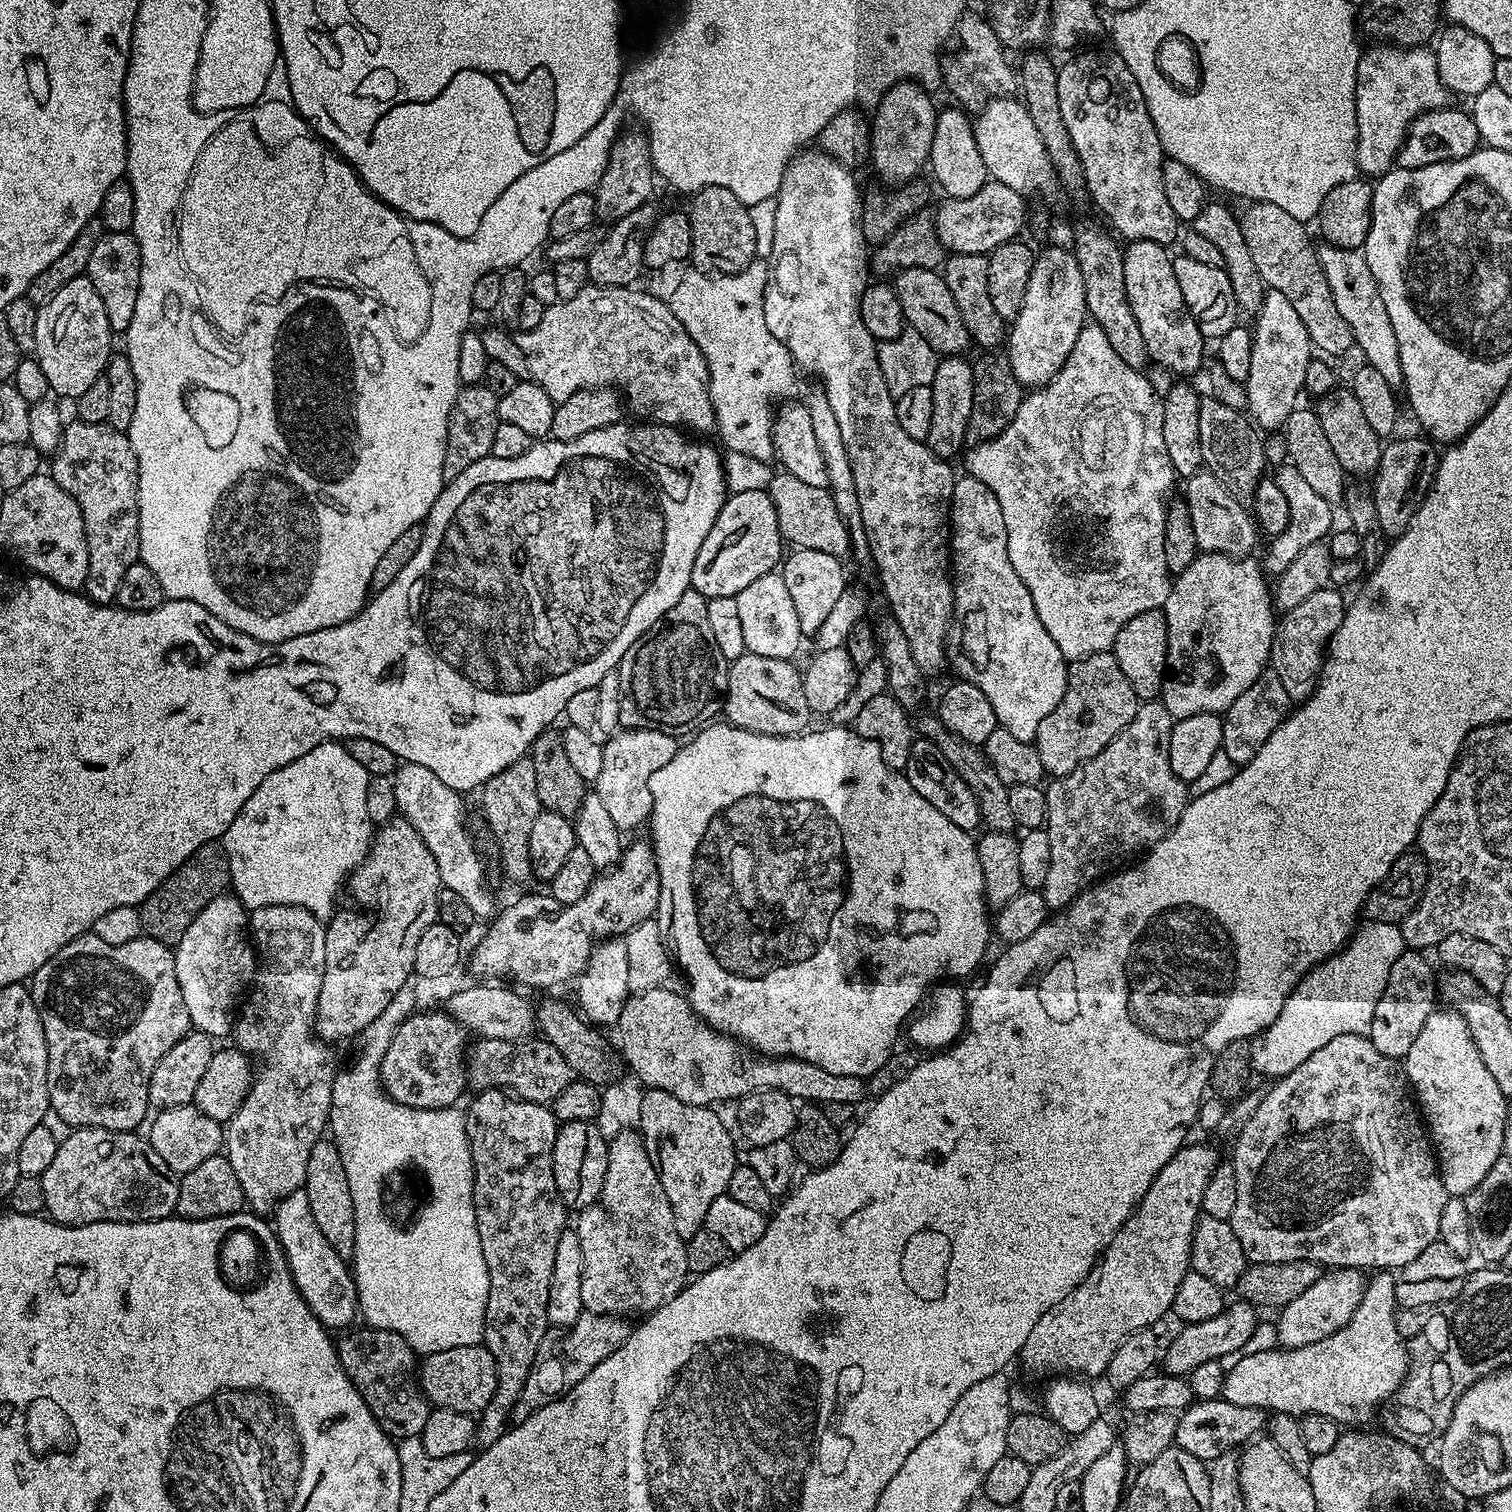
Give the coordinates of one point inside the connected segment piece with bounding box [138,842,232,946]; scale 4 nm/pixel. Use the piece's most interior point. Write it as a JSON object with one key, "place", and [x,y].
{"place":[165,914]}

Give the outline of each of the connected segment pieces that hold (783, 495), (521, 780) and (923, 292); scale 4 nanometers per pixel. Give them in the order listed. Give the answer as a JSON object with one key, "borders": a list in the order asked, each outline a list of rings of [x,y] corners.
{"borders":[[[[777,471],[767,486],[767,494],[774,502],[778,514],[778,530],[781,541],[792,543],[796,548],[822,550],[822,554],[834,554],[841,558],[850,552],[847,522],[838,512],[828,488],[810,486],[793,474]]],[[[525,758],[506,766],[494,778],[485,782],[484,820],[496,839],[496,850],[500,854],[500,868],[508,880],[524,884],[533,879],[530,862],[530,829],[534,827],[534,818],[541,812],[538,798],[538,782],[534,778],[534,766],[531,759]]],[[[912,267],[897,273],[892,282],[896,292],[896,297],[899,300],[899,305],[902,306],[905,323],[916,333],[922,334],[933,349],[941,357],[959,356],[966,352],[966,348],[971,347],[971,336],[966,330],[962,314],[958,311],[958,306],[954,303],[954,298],[950,295],[950,288],[946,285],[943,275],[933,268]]]]}

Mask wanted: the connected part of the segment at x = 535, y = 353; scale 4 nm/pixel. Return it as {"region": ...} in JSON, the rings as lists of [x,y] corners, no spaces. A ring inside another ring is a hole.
{"region":[[[589,286],[574,298],[547,305],[542,322],[516,336],[518,346],[522,346],[522,354],[526,354],[529,377],[557,402],[588,388],[624,388],[623,399],[627,407],[629,404],[640,415],[637,417],[647,418],[653,424],[668,424],[671,428],[687,430],[692,434],[711,433],[716,427],[715,410],[708,393],[708,370],[702,352],[665,301],[663,304],[658,297],[636,290],[632,286]]]}

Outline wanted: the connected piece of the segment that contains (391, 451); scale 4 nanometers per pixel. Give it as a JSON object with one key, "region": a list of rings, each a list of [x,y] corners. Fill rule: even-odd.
{"region":[[[615,107],[608,108],[606,114],[602,114],[602,118],[598,118],[598,122],[594,122],[594,126],[590,126],[590,130],[586,130],[586,134],[582,134],[582,138],[578,138],[578,142],[574,142],[574,146],[570,146],[566,150],[562,150],[562,154],[554,154],[546,162],[542,162],[542,166],[534,166],[534,170],[526,170],[526,174],[522,174],[522,178],[514,178],[514,182],[510,182],[510,186],[506,186],[506,190],[502,190],[502,194],[498,194],[498,198],[494,202],[494,206],[490,206],[490,210],[486,210],[486,218],[482,218],[482,226],[478,226],[478,230],[472,236],[462,236],[449,230],[443,223],[437,222],[431,218],[412,218],[407,221],[408,233],[410,234],[410,242],[414,246],[414,254],[418,258],[418,266],[422,270],[422,274],[426,274],[426,282],[430,282],[430,294],[432,301],[430,302],[430,322],[428,323],[428,336],[424,336],[424,340],[414,343],[416,348],[413,348],[411,343],[405,343],[404,347],[400,348],[403,343],[401,340],[392,340],[392,333],[388,332],[388,325],[384,324],[385,316],[380,316],[380,312],[376,312],[376,304],[372,304],[372,300],[356,300],[356,296],[348,296],[348,292],[332,292],[332,288],[298,288],[297,292],[288,292],[288,296],[277,298],[271,302],[265,302],[257,307],[254,315],[249,319],[246,335],[248,345],[252,348],[252,361],[246,362],[246,370],[240,368],[228,368],[228,364],[223,364],[219,360],[215,360],[211,356],[204,356],[204,352],[200,352],[200,348],[196,348],[196,343],[193,342],[191,334],[187,332],[186,326],[180,323],[162,322],[158,319],[163,313],[168,310],[167,303],[162,300],[162,294],[156,291],[154,287],[146,287],[141,285],[138,290],[138,306],[136,307],[137,319],[130,322],[126,339],[128,339],[128,349],[126,355],[133,367],[134,376],[137,379],[138,386],[138,402],[134,411],[134,418],[126,433],[128,441],[134,446],[134,454],[138,458],[138,506],[140,507],[140,560],[146,566],[150,566],[150,570],[154,570],[158,582],[162,582],[162,590],[165,597],[170,600],[189,600],[190,602],[198,602],[198,606],[206,606],[206,610],[210,610],[210,614],[214,614],[214,618],[218,618],[222,622],[226,622],[226,626],[230,626],[234,630],[238,630],[242,634],[246,634],[250,638],[260,640],[263,644],[280,644],[284,640],[290,638],[298,638],[302,634],[310,634],[314,630],[326,630],[330,626],[338,626],[342,622],[346,622],[350,618],[354,618],[360,613],[366,601],[370,596],[372,586],[372,575],[374,574],[374,566],[378,566],[378,560],[382,558],[382,554],[386,554],[387,548],[394,543],[399,536],[406,530],[410,530],[410,526],[421,523],[424,517],[434,506],[434,502],[438,498],[438,494],[446,486],[444,478],[444,451],[446,450],[446,438],[448,437],[448,419],[450,418],[450,410],[454,406],[454,398],[460,393],[462,387],[458,378],[458,346],[462,346],[462,338],[465,332],[469,331],[470,324],[468,319],[474,316],[472,307],[472,291],[474,290],[474,282],[478,282],[478,278],[482,278],[482,274],[487,272],[500,272],[506,268],[514,268],[523,265],[524,259],[527,256],[532,256],[541,251],[545,247],[546,241],[549,239],[548,231],[550,230],[550,218],[554,215],[554,210],[558,210],[558,206],[562,206],[562,202],[567,200],[575,201],[576,196],[580,196],[583,192],[591,193],[598,181],[602,178],[602,174],[608,165],[608,155],[612,149],[612,143],[616,141],[618,133],[621,131],[622,125],[616,121]],[[292,380],[304,380],[304,412],[276,412],[276,388],[280,388],[280,384],[284,384],[284,388],[288,388],[288,384],[292,384]],[[370,404],[376,404],[376,412],[370,412]]]}

